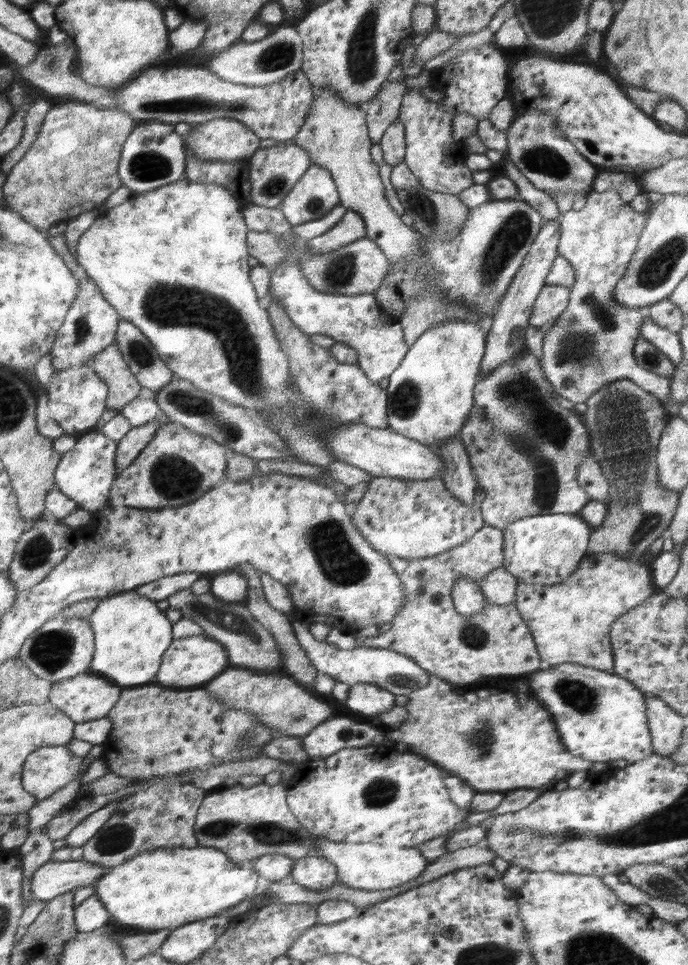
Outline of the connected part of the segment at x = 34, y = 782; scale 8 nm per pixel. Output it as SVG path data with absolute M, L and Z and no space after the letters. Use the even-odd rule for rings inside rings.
M66 745L44 746L30 754L24 764L23 789L33 794L37 802L58 795L80 775L82 760L83 757L68 750Z

